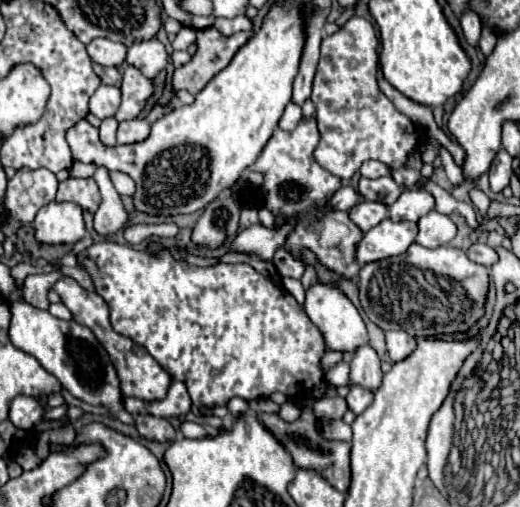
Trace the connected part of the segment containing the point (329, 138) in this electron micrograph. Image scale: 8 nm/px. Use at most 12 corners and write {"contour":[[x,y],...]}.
{"contour":[[374,28],[322,40],[322,168],[404,166],[422,132],[378,88]]}

